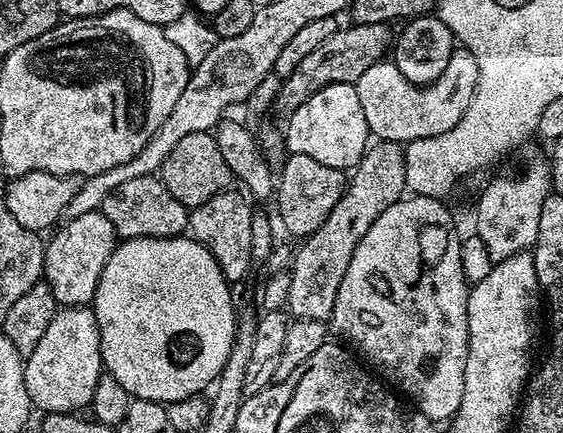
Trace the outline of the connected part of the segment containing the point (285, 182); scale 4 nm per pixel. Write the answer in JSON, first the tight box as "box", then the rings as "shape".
{"box":[274,154,346,237],"shape":[[[289,154],[287,158],[274,183],[276,211],[280,214],[281,225],[290,234],[307,237],[322,225],[322,221],[326,221],[326,217],[330,217],[330,209],[334,209],[344,196],[346,175],[341,168],[322,165],[322,161],[314,161],[314,157]]]}

